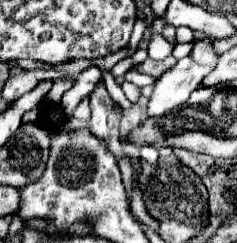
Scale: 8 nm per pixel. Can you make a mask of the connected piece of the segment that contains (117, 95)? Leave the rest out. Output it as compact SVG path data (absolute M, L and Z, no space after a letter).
M103 71L103 73L103 81L110 97L113 99L114 102L120 105L123 108L123 110L128 109L132 104L126 98L121 86L116 83L115 78L112 76L110 71Z

